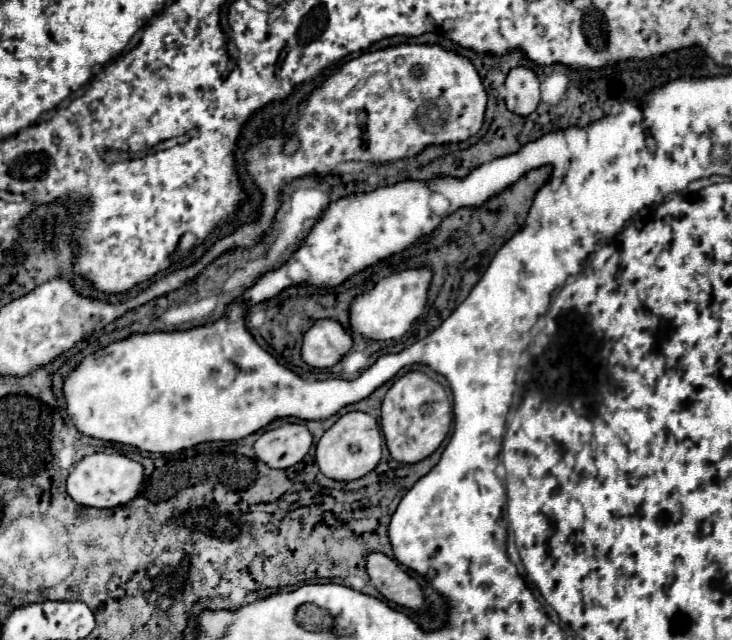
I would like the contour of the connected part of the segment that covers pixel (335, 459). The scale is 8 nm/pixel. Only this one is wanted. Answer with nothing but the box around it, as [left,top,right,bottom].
[316,412,382,482]

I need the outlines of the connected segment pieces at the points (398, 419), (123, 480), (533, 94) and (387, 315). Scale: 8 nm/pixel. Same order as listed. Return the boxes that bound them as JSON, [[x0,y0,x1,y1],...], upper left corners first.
[[382,372,452,464],[66,452,144,508],[506,68,540,116],[350,270,430,340]]

